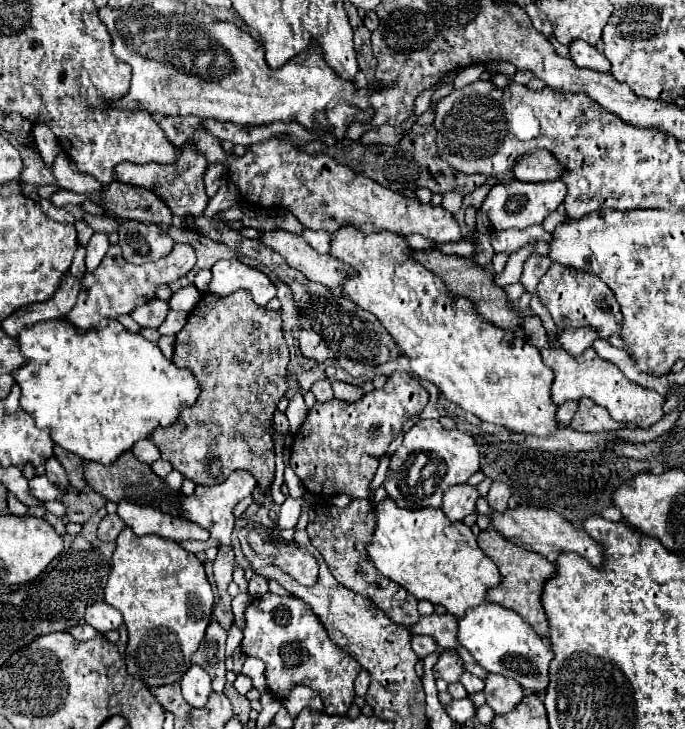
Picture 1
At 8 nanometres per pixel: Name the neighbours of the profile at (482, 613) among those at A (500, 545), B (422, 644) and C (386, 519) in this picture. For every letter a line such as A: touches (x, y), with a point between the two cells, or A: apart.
A: touches (519, 615)
B: apart
C: touches (471, 607)

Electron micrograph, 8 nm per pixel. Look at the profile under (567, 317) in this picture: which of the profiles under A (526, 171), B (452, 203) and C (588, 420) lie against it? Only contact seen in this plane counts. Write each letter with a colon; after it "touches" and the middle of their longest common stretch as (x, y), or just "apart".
A: apart
B: apart
C: apart

